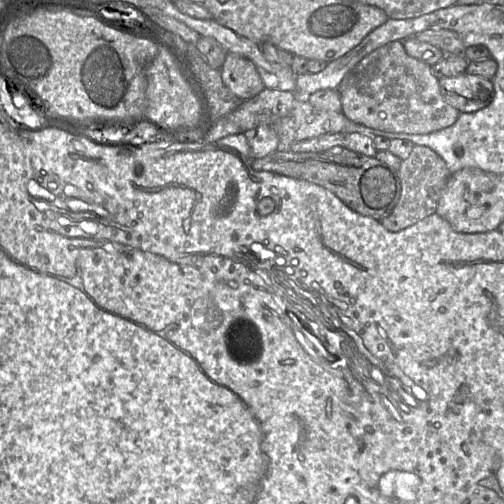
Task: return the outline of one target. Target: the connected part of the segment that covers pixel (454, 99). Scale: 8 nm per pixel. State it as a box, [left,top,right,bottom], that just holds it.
[439,72,494,113]

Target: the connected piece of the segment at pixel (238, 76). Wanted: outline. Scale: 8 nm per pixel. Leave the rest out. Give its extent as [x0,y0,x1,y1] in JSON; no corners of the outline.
[220,53,264,101]

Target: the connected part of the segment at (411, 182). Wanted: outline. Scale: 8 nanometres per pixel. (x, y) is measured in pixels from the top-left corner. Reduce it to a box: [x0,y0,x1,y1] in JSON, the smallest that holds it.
[380,145,451,232]

